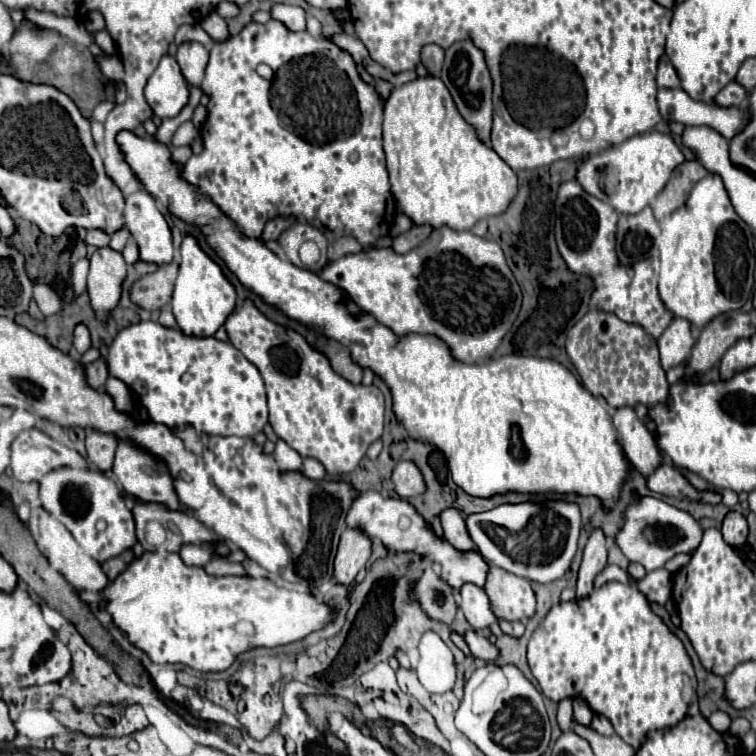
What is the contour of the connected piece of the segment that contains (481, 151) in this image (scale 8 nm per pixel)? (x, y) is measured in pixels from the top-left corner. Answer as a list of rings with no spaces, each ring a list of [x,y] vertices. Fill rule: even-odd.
[[[418,77],[416,81],[410,81],[398,89],[394,89],[390,93],[390,101],[386,101],[386,107],[384,107],[384,133],[382,133],[382,139],[384,139],[384,153],[386,153],[386,167],[388,167],[388,175],[390,175],[390,191],[396,199],[396,205],[398,209],[408,215],[412,219],[414,225],[430,225],[432,229],[438,229],[438,227],[450,227],[450,229],[472,229],[476,221],[484,219],[484,217],[490,217],[490,215],[498,215],[502,213],[506,207],[508,207],[508,201],[512,201],[512,193],[516,193],[516,173],[504,165],[504,161],[500,161],[500,157],[494,153],[494,149],[490,145],[484,145],[482,141],[476,141],[476,133],[472,133],[472,127],[460,117],[446,85],[438,79],[438,77]]]

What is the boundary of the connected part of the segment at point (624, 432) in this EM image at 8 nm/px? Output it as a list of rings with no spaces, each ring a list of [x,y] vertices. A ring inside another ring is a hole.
[[[632,407],[618,409],[614,413],[612,423],[618,431],[624,453],[636,471],[640,471],[642,475],[650,475],[658,465],[664,463],[654,437],[646,429],[646,425],[636,417]]]

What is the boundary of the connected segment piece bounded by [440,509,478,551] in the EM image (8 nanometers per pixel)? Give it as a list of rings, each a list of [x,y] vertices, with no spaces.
[[[446,509],[440,515],[440,521],[442,521],[442,527],[444,527],[444,537],[448,539],[448,543],[454,549],[458,549],[458,551],[478,551],[472,537],[468,537],[466,521],[464,521],[464,515],[460,511]]]

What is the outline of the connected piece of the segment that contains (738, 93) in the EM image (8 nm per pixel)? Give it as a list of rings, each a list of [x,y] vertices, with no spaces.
[[[732,81],[728,83],[716,97],[714,97],[714,103],[720,105],[720,107],[744,107],[744,101],[748,101],[748,91]]]

